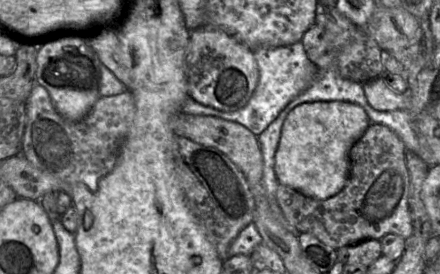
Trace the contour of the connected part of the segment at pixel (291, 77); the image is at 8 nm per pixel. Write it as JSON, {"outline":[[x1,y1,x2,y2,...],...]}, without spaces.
{"outline":[[302,42,288,46,256,48,254,56,258,65,259,80,252,97,243,108,234,112,224,112,202,105,193,98,188,98,183,104,181,112,214,116,237,122,249,129,255,136,260,135,294,98,310,86,318,69,308,58]]}

